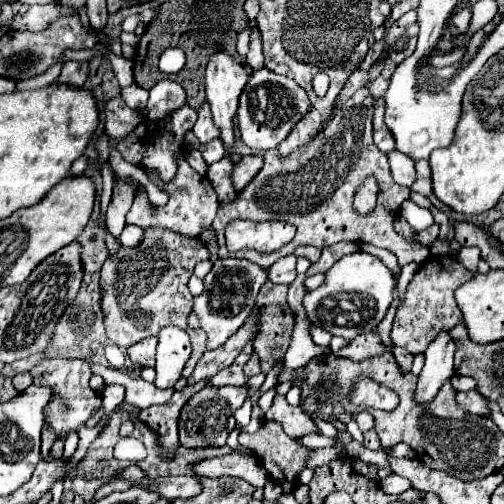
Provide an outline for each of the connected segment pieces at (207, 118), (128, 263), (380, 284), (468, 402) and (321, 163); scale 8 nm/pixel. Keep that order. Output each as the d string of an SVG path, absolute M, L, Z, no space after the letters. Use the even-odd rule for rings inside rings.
M208 102L202 104L202 108L198 110L198 120L196 120L196 124L194 124L192 130L194 130L194 134L196 134L196 138L200 140L202 146L208 144L208 142L212 142L218 136L218 128L212 122L212 114L210 114Z
M146 228L144 238L138 246L122 246L114 256L102 266L100 290L102 290L102 312L108 338L120 346L128 348L148 336L156 336L164 326L178 326L188 332L192 340L192 356L188 366L182 370L182 376L188 378L206 352L206 332L194 330L188 326L188 316L192 312L192 294L188 290L188 278L196 262L210 256L204 242L198 238L182 236L178 232L162 228Z
M358 250L354 254L342 256L326 272L326 280L322 282L322 286L318 286L316 290L312 290L304 296L304 308L306 308L312 324L326 328L334 336L344 336L344 338L352 340L358 334L374 330L382 322L382 318L386 316L386 312L394 300L394 288L396 288L396 278L394 278L392 270L380 258ZM360 298L372 298L374 308L370 312L360 314L358 308L364 304L364 300L360 300Z
M468 390L468 392L458 392L456 394L456 402L460 408L464 408L470 414L478 414L478 416L488 416L490 408L488 408L488 400L478 394L476 390Z
M362 86L354 92L354 96L342 106L342 114L338 112L326 124L324 130L304 148L292 152L282 158L278 150L264 152L264 168L258 176L240 192L240 196L218 208L218 216L212 226L218 236L218 256L230 256L226 250L224 230L230 220L286 220L296 226L296 236L290 244L274 254L260 254L254 250L238 250L234 256L248 258L262 268L270 268L278 258L292 254L302 244L312 244L316 248L324 248L342 240L348 242L368 242L380 248L386 248L396 254L400 266L410 262L422 264L430 250L426 246L408 244L400 234L394 232L392 222L398 216L398 208L404 200L408 200L410 190L394 184L390 176L390 166L386 164L386 154L382 154L372 142L372 114L374 114L374 98L368 88ZM350 162L350 168L348 168ZM368 176L374 176L378 182L378 202L370 214L358 214L352 200L356 190L364 184Z

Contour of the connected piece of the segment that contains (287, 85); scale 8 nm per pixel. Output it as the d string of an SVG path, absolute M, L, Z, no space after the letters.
M260 68L250 76L246 88L240 94L238 106L240 136L244 144L250 146L252 150L264 152L276 148L282 140L286 140L294 124L298 124L298 120L306 116L306 112L310 112L310 100L302 86L298 86L294 80L286 76L270 72L268 68Z

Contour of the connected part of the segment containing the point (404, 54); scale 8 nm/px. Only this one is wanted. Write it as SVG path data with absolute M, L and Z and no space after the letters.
M410 10L402 18L398 18L386 34L388 58L394 64L400 64L402 60L406 60L416 48L416 36L418 36L416 10Z

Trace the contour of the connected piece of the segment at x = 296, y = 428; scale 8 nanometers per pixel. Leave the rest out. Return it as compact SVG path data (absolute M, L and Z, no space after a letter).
M274 396L274 404L266 412L266 420L280 422L290 438L302 438L306 434L318 432L316 424L298 406L290 406L284 396Z

